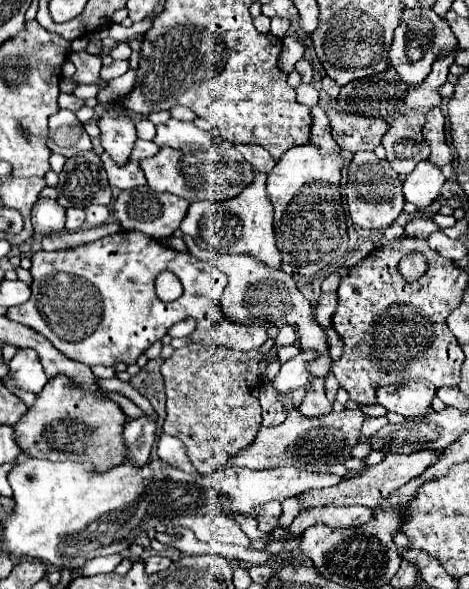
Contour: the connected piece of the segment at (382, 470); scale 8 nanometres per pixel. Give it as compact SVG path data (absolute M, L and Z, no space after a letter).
M416 450L412 454L386 454L384 460L380 464L376 464L374 468L364 470L358 476L352 476L348 480L342 480L340 484L332 486L332 488L322 488L322 490L312 490L312 492L304 492L302 494L302 508L314 508L314 506L366 506L366 508L376 508L376 504L380 504L380 500L384 496L390 496L396 488L404 486L408 480L420 476L420 472L424 472L424 468L428 468L428 464L434 464L436 460L440 460L440 452L442 450Z

